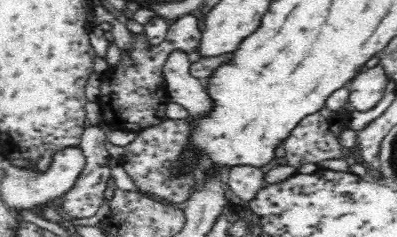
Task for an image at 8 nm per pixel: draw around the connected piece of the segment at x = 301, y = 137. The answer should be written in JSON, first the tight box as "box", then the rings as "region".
{"box":[283,104,354,167],"region":[[[347,104],[343,109],[334,112],[331,109],[323,108],[311,113],[311,115],[303,116],[303,119],[283,139],[287,162],[293,167],[299,167],[301,163],[318,164],[327,159],[340,159],[342,157],[342,146],[339,144],[337,137],[344,130],[341,123],[345,120],[346,114],[351,113],[352,110],[354,109],[351,109],[350,105]]]}

